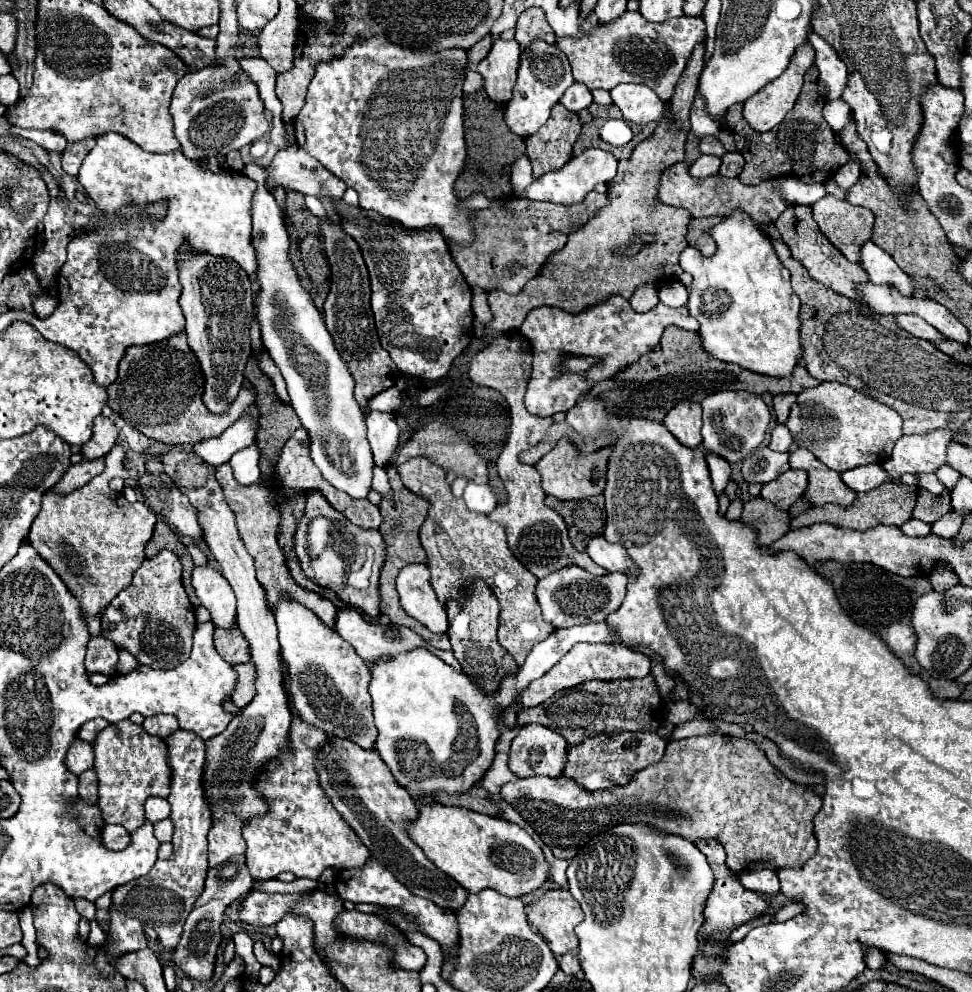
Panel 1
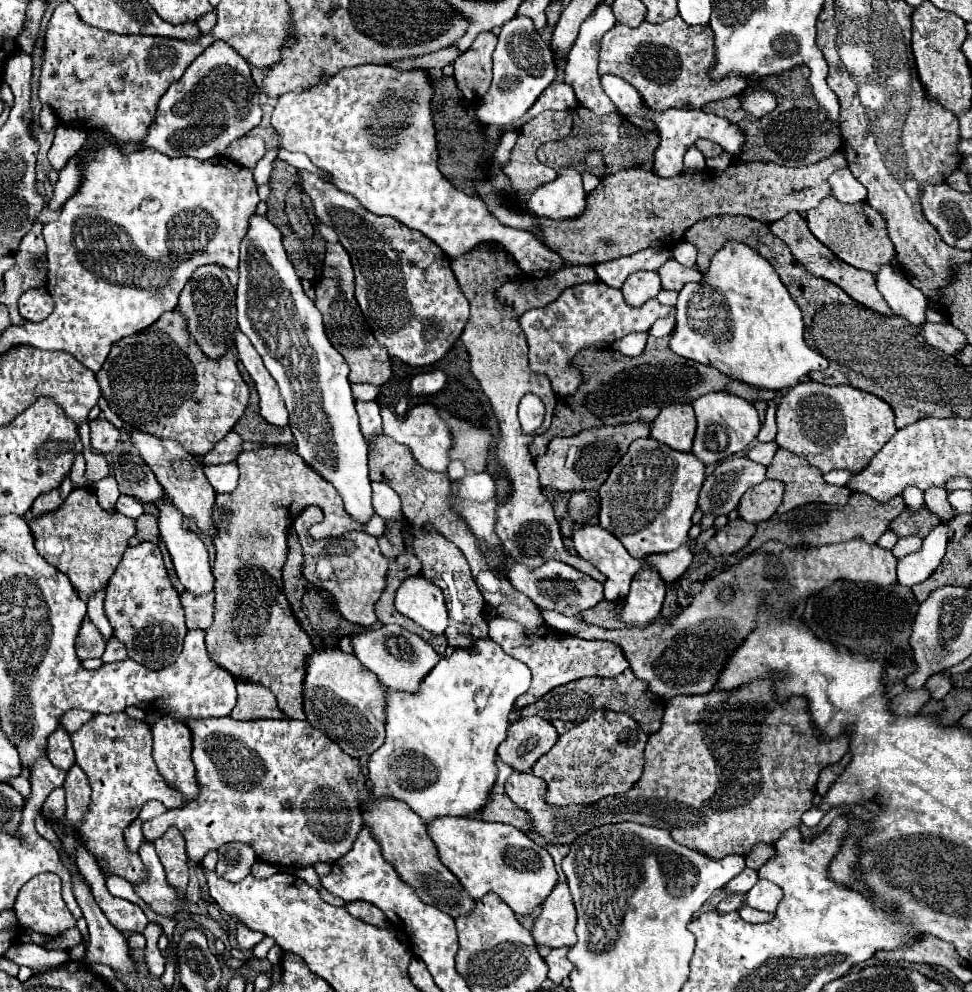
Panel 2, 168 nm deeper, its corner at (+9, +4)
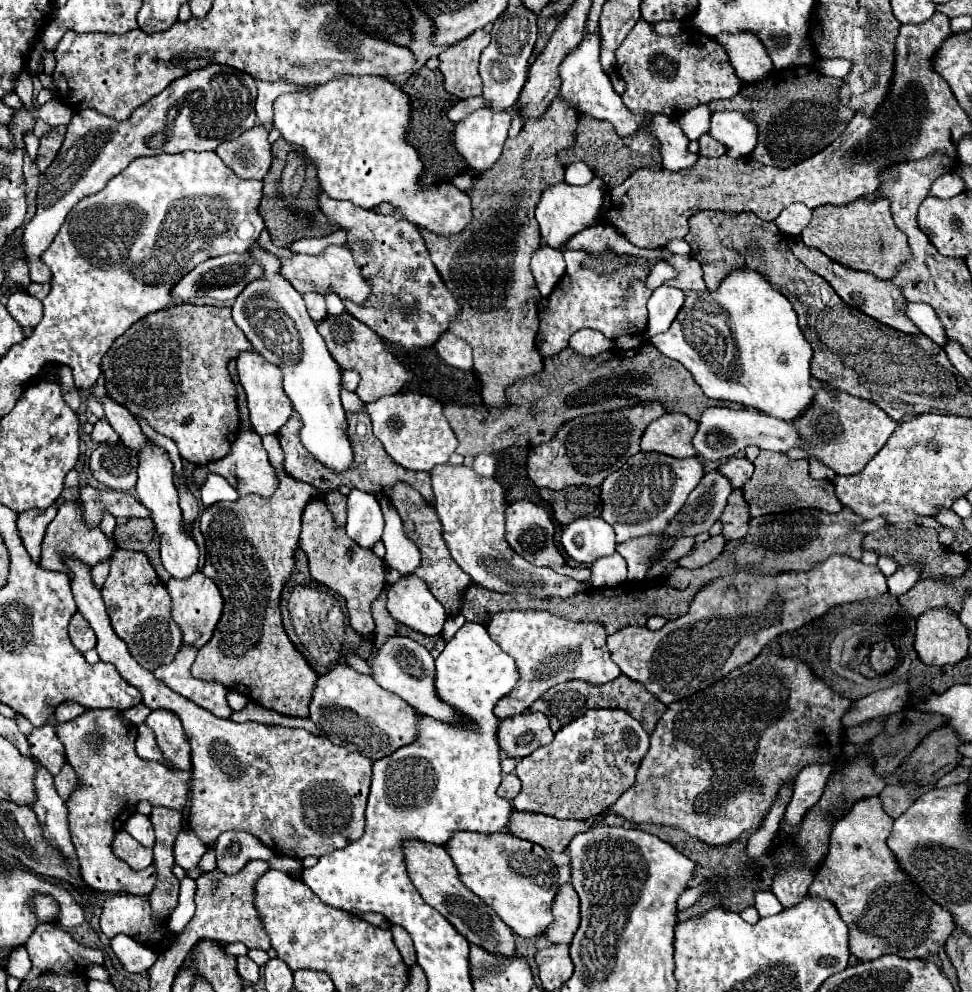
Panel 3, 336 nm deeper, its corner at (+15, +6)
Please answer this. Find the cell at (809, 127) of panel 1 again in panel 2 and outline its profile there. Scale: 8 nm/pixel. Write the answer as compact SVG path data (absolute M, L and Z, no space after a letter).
M804 66L788 70L786 74L766 76L760 82L760 86L762 86L762 90L768 90L778 98L778 106L762 118L754 118L748 112L744 112L740 96L710 102L702 110L724 116L744 130L746 142L744 142L742 152L738 154L738 160L742 160L742 162L752 162L752 160L776 162L776 164L788 166L788 168L804 168L822 158L828 158L832 152L836 152L842 146L840 128L836 124L832 124L828 114L824 114L822 106L816 102L808 78L810 78L810 72Z

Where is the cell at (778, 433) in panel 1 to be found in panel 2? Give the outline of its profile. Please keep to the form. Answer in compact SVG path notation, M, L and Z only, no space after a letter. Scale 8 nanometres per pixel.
M758 442L744 456L748 460L752 460L752 462L758 462L762 466L768 466L772 462L772 458L774 458L774 450L778 450L778 444L776 442L766 442L766 444L760 444Z

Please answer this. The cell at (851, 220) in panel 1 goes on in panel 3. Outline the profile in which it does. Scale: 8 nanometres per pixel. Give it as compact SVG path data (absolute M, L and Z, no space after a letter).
M884 198L876 200L856 200L844 206L824 204L812 210L810 224L802 230L802 242L818 248L828 258L848 266L852 270L864 270L878 278L890 280L896 272L896 266L908 260L908 240L902 234L890 214L890 202Z

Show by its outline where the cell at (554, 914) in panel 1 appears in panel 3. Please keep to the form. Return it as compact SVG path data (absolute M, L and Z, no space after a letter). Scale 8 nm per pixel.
M562 884L556 892L556 900L552 902L554 922L544 932L548 942L562 942L570 944L572 936L580 924L580 910L578 910L578 896L572 884Z

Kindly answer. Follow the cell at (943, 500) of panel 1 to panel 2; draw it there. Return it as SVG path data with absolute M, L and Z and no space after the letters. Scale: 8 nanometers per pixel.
M922 508L922 510L918 510L918 512L904 510L896 520L892 520L890 530L892 530L898 538L912 536L912 534L918 534L920 538L926 538L936 524L938 524L938 518L934 518L934 516L930 514L930 510L926 510L926 508Z

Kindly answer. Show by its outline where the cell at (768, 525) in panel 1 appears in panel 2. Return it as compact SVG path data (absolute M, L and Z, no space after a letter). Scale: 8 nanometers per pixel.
M736 518L732 522L728 522L722 530L718 530L704 546L706 552L714 554L714 556L728 556L728 554L736 554L738 550L742 550L748 540L754 536L756 524L750 522L742 522L742 518Z

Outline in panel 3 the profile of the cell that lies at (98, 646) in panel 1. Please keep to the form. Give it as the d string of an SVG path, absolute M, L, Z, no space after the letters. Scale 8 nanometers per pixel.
M76 612L70 620L70 640L82 654L96 646L96 636L80 612Z

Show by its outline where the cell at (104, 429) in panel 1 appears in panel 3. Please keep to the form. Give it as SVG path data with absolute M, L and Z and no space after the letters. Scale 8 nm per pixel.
M98 420L94 424L90 438L92 438L92 442L98 442L98 444L116 444L118 442L116 432L112 430L112 426L106 420Z

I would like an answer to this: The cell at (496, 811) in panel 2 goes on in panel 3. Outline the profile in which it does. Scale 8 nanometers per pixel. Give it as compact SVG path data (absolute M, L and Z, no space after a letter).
M512 808L512 820L508 820L508 830L514 836L536 842L546 850L550 848L554 852L562 852L576 834L588 830L588 822L556 820L552 816L532 816L532 812L514 812Z

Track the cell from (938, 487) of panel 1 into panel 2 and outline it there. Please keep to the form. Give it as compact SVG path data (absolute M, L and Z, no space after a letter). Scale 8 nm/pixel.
M938 488L926 492L926 506L928 506L928 510L930 510L932 514L936 514L942 522L952 520L954 514L956 514L954 508L950 506L950 502L948 502L948 494L946 494L944 490L938 490Z

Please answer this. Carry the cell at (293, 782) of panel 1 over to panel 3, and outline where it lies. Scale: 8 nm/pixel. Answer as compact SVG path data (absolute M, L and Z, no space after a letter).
M68 560L68 566L74 572L72 594L78 612L96 632L100 660L114 664L120 676L142 692L142 702L150 710L170 710L182 720L192 758L188 820L190 830L206 846L214 844L222 832L236 830L256 836L274 854L302 860L344 848L364 834L364 808L372 774L372 762L366 756L334 746L328 738L314 736L304 728L236 724L172 692L130 656L124 640L112 630L100 590L92 584L90 568L78 560Z

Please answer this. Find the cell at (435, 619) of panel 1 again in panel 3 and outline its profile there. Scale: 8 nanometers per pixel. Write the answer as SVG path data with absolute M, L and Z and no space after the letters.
M414 574L402 576L390 586L386 608L396 622L426 636L440 634L446 620L442 604L432 596L428 584Z

